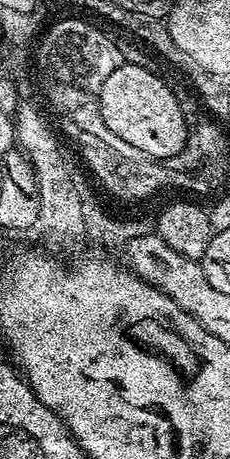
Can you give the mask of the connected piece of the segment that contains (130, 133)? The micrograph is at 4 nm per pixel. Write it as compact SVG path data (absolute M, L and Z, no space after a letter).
M123 64L104 81L99 94L100 115L108 128L127 144L147 150L148 156L163 160L175 157L185 148L186 126L180 104L169 81L142 66Z

